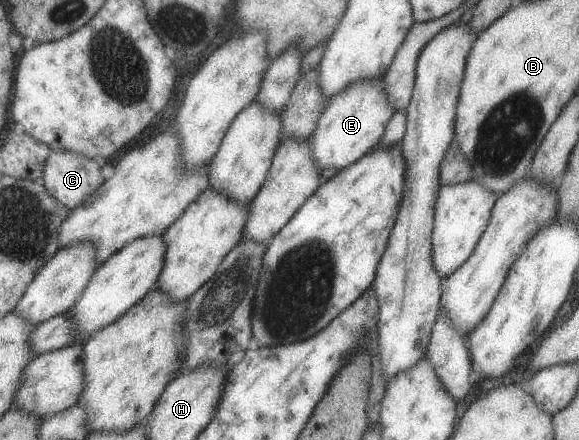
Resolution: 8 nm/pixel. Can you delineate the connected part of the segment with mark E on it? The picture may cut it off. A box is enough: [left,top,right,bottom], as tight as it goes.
[309,78,396,172]

